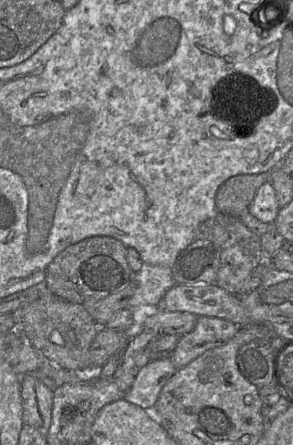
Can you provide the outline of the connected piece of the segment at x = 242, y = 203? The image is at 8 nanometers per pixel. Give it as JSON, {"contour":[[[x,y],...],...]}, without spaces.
{"contour":[[[272,171],[259,174],[244,174],[229,178],[220,185],[215,196],[217,214],[239,218],[249,211],[258,189],[270,182]]]}

